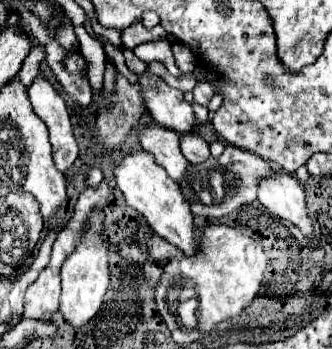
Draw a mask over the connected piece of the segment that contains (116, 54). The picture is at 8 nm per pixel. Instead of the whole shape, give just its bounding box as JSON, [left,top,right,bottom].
[102,37,138,84]

